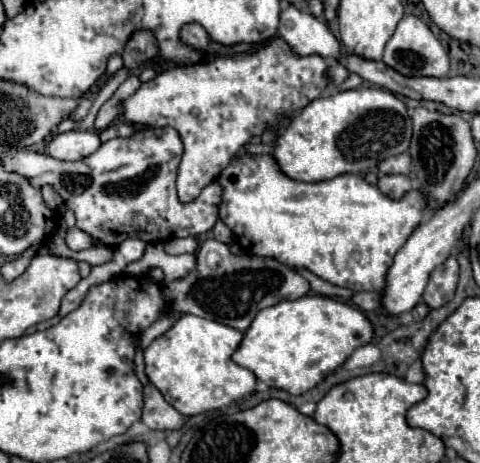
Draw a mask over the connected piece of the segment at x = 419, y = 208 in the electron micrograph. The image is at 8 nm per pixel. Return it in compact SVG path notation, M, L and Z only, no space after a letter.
M271 155L235 157L229 167L221 171L217 183L221 183L223 189L219 217L233 231L245 253L277 259L291 269L309 269L317 277L351 291L383 289L385 273L393 263L395 253L405 245L425 213L425 201L417 189L409 191L403 199L393 201L357 175L337 175L321 183L293 181L279 171Z

